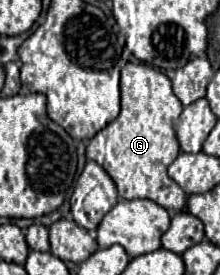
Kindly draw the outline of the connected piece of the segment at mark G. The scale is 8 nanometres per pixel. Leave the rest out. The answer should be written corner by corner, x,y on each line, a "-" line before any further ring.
126,63
120,77
120,95
122,111
90,139
86,157
96,161
112,177
120,198
152,199
166,209
180,211
186,195
166,173
168,165
180,153
174,121
182,113
182,103
174,95
170,79
152,65

